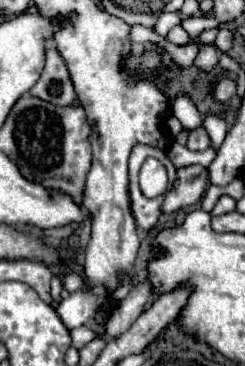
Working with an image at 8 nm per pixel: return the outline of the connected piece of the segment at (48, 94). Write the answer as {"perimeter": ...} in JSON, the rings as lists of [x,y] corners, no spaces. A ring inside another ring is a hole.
{"perimeter":[[[48,46],[46,50],[46,66],[42,70],[40,80],[30,90],[32,96],[50,102],[54,106],[68,106],[74,102],[76,94],[70,82],[70,74],[66,70],[66,62],[56,50],[56,46]]]}

